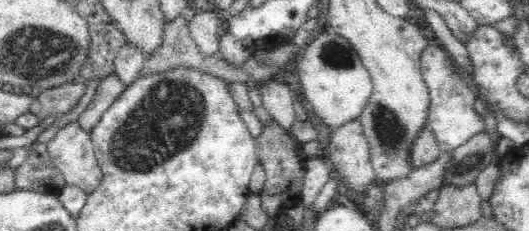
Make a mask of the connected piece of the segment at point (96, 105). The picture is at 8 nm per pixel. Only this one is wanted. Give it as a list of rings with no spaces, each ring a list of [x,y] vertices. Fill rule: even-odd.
[[[115,72],[100,80],[96,92],[85,111],[78,117],[78,124],[85,130],[90,130],[98,123],[101,115],[117,100],[124,91]]]

